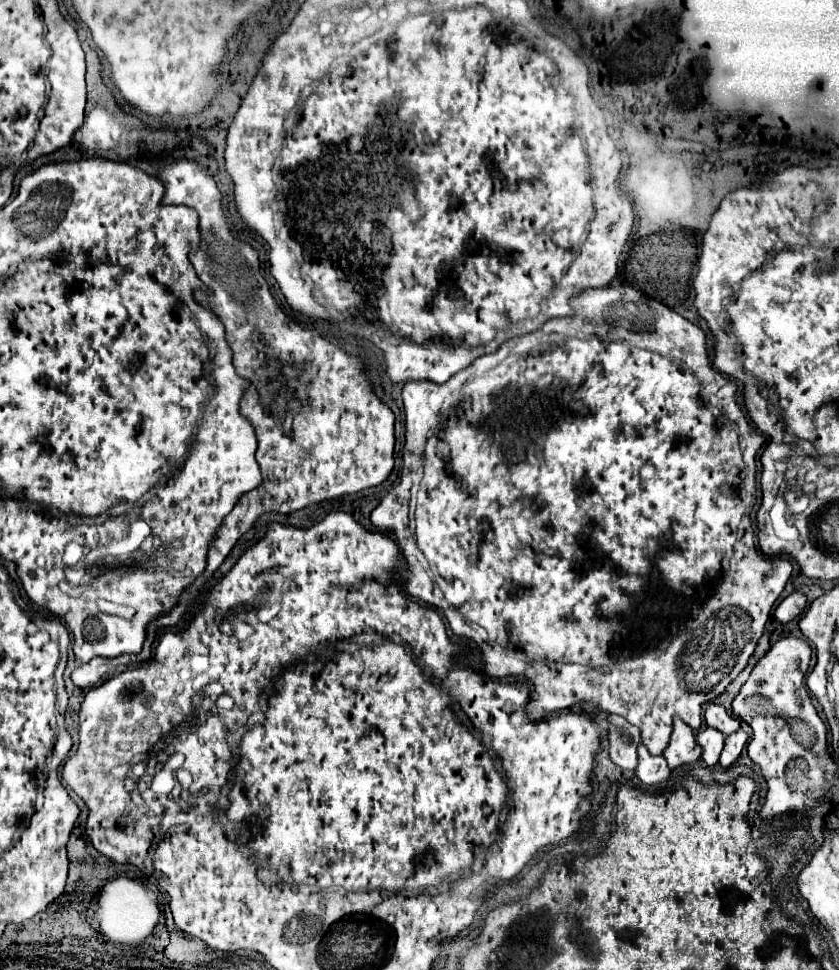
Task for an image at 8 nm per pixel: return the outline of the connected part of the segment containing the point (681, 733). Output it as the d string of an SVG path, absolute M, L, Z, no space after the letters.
M675 717L675 721L673 721L671 741L669 741L669 747L665 749L663 757L667 759L669 769L677 769L677 767L681 767L685 763L693 763L701 757L701 747L695 741L695 731L679 717Z

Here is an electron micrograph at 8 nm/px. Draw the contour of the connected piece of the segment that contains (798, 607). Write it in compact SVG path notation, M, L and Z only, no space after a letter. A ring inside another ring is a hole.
M791 593L789 597L785 597L785 599L777 605L777 609L775 609L775 619L777 619L779 623L789 623L789 621L797 619L797 617L805 611L805 603L807 603L807 599L805 599L803 593Z

